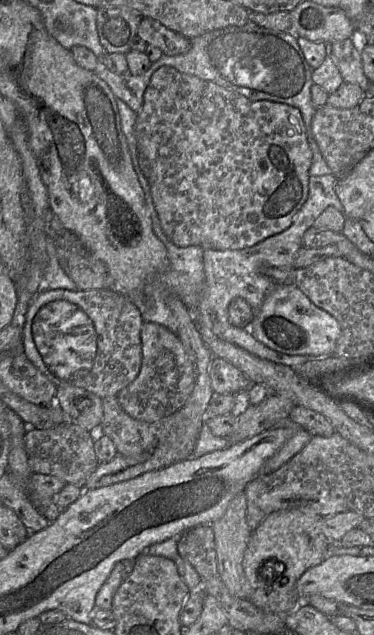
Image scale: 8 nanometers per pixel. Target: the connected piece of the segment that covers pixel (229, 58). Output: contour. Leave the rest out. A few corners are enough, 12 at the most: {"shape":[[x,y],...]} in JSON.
{"shape":[[250,21],[191,39],[141,75],[94,72],[135,112],[163,66],[301,111],[313,69],[292,31]]}

